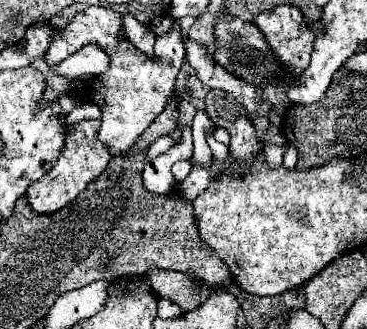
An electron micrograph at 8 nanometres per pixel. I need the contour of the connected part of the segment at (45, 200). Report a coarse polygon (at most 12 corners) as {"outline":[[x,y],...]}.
{"outline":[[101,120],[65,126],[65,146],[27,188],[39,214],[61,210],[105,170]]}

